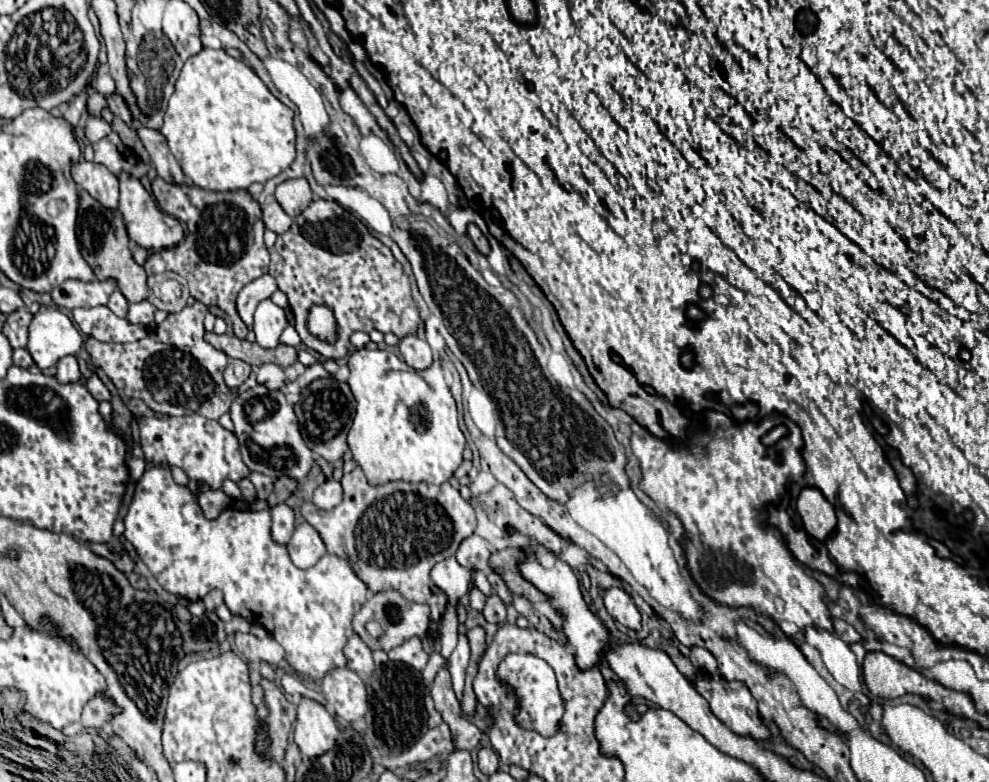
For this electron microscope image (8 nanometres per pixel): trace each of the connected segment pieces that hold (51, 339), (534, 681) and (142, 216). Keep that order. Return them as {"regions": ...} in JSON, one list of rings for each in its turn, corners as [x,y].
{"regions":[[[[41,306],[33,316],[27,350],[41,370],[55,366],[63,356],[77,354],[81,344],[79,330],[57,306]]],[[[509,654],[497,670],[497,676],[505,682],[509,682],[521,700],[521,710],[517,714],[517,722],[527,728],[527,730],[535,730],[541,736],[553,736],[559,730],[559,722],[563,716],[563,700],[555,682],[555,674],[553,668],[543,662],[541,658],[533,656],[533,654]]],[[[119,174],[119,210],[125,218],[129,238],[143,246],[145,250],[163,250],[179,244],[183,240],[183,228],[181,224],[171,218],[169,214],[163,214],[153,196],[143,188],[143,184],[137,178],[131,178],[131,174]]]]}

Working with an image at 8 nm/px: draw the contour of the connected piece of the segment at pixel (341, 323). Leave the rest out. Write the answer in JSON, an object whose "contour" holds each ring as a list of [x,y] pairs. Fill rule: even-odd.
{"contour":[[[313,200],[299,216],[295,216],[293,226],[277,236],[277,242],[269,252],[269,274],[289,298],[289,306],[297,320],[295,330],[303,344],[317,350],[321,356],[331,360],[345,358],[349,352],[349,336],[355,330],[393,332],[399,338],[417,334],[419,310],[411,298],[411,286],[403,266],[359,218],[343,210],[335,200]],[[317,304],[331,308],[335,316],[335,342],[323,342],[307,330],[309,310]]]}

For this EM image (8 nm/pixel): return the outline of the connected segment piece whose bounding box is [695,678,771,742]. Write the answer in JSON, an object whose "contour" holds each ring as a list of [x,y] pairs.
{"contour":[[[699,678],[697,692],[709,702],[713,714],[735,734],[751,736],[757,742],[769,740],[769,728],[759,718],[757,702],[741,682]]]}

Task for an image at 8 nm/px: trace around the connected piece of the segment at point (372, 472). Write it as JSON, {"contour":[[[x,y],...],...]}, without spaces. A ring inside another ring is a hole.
{"contour":[[[381,344],[365,346],[351,354],[349,358],[349,386],[357,402],[357,414],[353,426],[347,434],[347,444],[353,454],[353,460],[363,468],[371,486],[381,486],[391,480],[405,482],[425,482],[425,484],[443,484],[447,482],[457,466],[463,462],[465,436],[457,426],[457,406],[449,386],[443,378],[441,360],[435,354],[431,368],[417,372],[403,364],[393,352],[381,349]]]}

